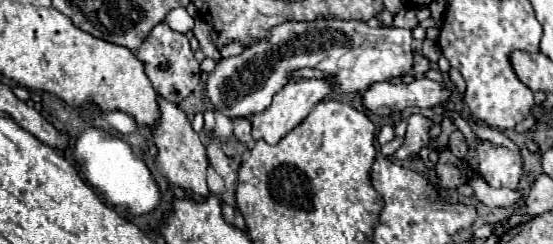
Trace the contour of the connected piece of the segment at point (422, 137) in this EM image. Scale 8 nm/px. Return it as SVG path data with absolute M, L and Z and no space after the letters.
M411 114L407 118L407 134L405 144L395 152L399 160L409 160L413 154L417 154L425 144L429 144L429 128L433 126L433 120L423 114Z

